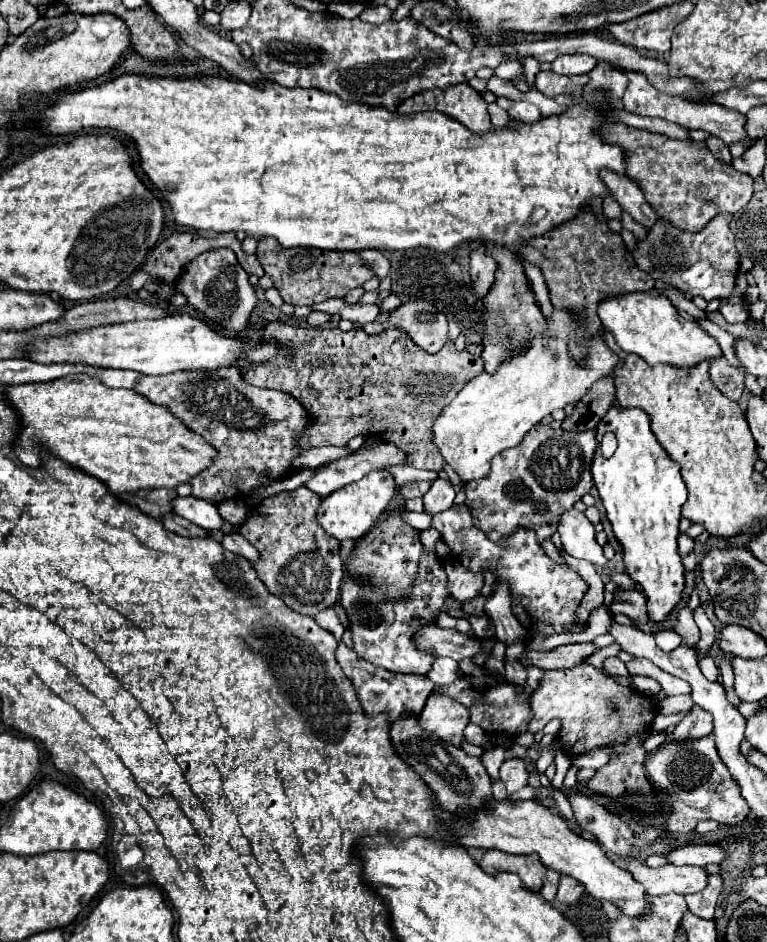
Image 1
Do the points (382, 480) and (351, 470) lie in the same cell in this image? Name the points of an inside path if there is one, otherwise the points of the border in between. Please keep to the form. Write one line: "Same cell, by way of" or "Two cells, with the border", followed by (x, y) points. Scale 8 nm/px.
Two cells, with the border (322, 499), (335, 492), (335, 490), (340, 490), (343, 486), (351, 484), (351, 482), (361, 480), (363, 476), (371, 472), (389, 469)

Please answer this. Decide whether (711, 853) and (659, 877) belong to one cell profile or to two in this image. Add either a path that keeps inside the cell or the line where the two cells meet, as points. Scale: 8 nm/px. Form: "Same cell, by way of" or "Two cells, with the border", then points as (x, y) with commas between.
Two cells, with the border (669, 863), (674, 864), (675, 866), (689, 865), (705, 868)

